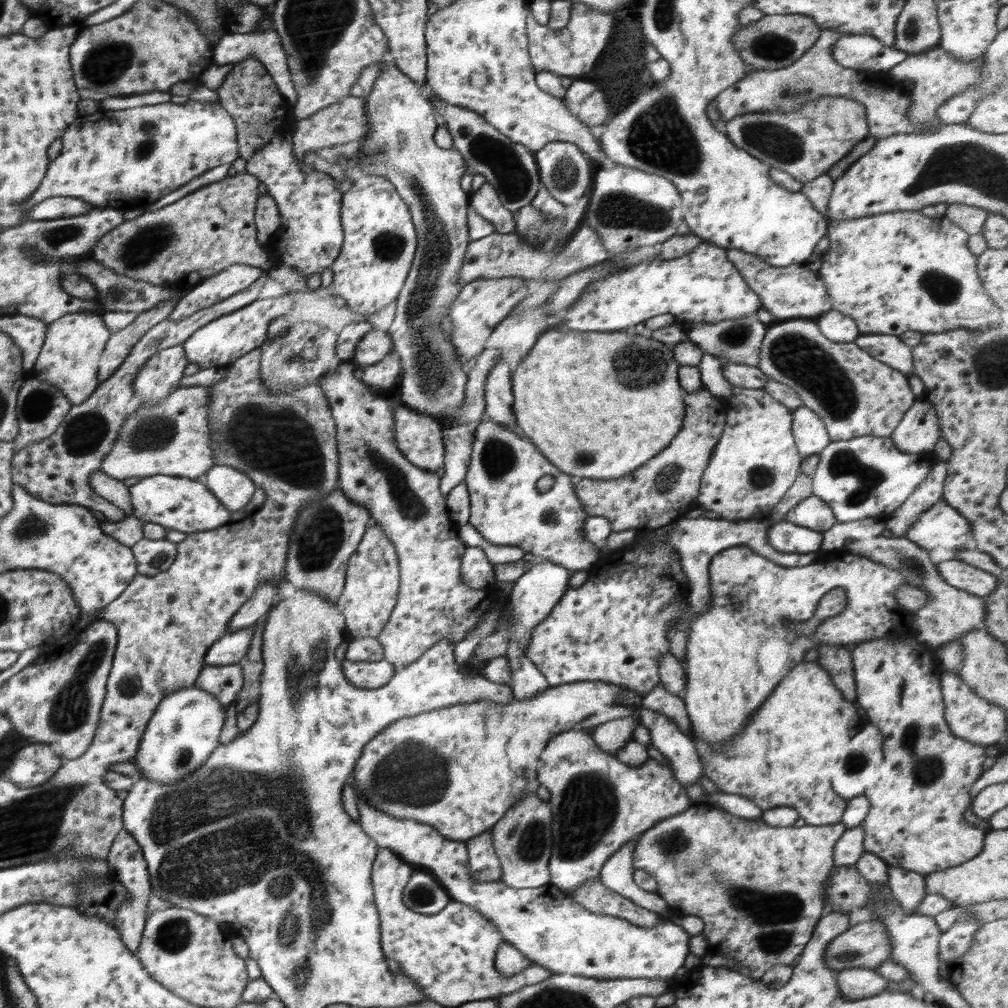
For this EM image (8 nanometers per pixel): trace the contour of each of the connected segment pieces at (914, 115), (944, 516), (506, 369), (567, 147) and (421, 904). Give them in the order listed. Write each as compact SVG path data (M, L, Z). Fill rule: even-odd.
M940 46L934 50L928 50L924 54L910 54L899 65L892 67L889 72L897 80L910 79L916 83L916 88L911 91L911 105L907 112L907 118L913 126L923 126L935 120L938 107L949 98L962 94L968 90L974 90L982 75L984 57L978 57L971 61L961 61L946 54Z
M944 500L920 514L904 537L928 550L928 554L932 550L958 553L965 546L973 546L968 520Z
M499 358L491 368L485 384L485 418L519 432L517 418L513 413L512 375L510 365Z
M552 142L538 152L534 153L535 161L540 175L542 186L548 190L550 196L560 200L560 204L576 204L582 194L586 194L590 188L592 176L592 162L576 144L570 142Z
M415 867L409 881L404 887L403 897L401 899L402 902L404 902L410 910L414 910L414 912L433 915L441 915L442 908L452 901L452 898L445 891L443 885L435 877Z

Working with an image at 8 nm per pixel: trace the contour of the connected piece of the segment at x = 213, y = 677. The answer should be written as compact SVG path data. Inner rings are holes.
M228 664L224 666L205 666L200 671L195 685L207 690L220 701L225 708L238 702L238 694L244 684L241 664Z

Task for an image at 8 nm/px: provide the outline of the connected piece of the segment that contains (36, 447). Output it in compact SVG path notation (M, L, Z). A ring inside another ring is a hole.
M264 271L258 281L237 296L233 295L178 322L168 318L150 328L146 336L132 348L117 372L103 380L88 400L77 405L73 404L70 412L63 418L62 424L50 437L44 441L30 443L23 449L15 451L14 464L11 465L11 477L14 479L14 484L23 486L24 490L35 495L35 498L42 502L84 506L98 516L106 518L106 521L110 523L127 518L127 512L96 494L91 477L102 469L103 461L106 460L108 453L114 448L115 441L118 440L119 430L127 418L126 410L134 394L134 382L139 370L146 365L148 357L155 352L181 345L191 334L211 320L230 314L256 300L266 280L268 280L268 273Z

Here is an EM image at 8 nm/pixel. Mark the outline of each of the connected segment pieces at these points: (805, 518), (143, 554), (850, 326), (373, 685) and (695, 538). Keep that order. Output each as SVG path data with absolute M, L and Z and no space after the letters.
M814 494L802 499L802 502L798 503L796 508L782 519L782 522L792 522L796 526L804 526L822 534L837 524L830 506Z
M142 537L142 540L131 546L131 550L138 562L139 573L146 576L168 570L178 556L177 544L166 538L152 540Z
M834 309L816 318L816 323L824 336L839 343L852 342L861 335L853 318Z
M345 658L341 665L345 678L359 689L379 689L386 685L396 672L394 665L386 659L358 662Z
M698 516L696 519L679 518L673 522L672 528L666 533L666 544L676 550L680 556L680 566L688 580L689 591L686 600L693 609L693 612L705 612L709 610L711 602L711 586L709 585L710 560L714 555L725 548L738 545L749 545L749 548L764 556L767 560L787 568L807 566L815 562L815 554L780 554L776 552L767 541L767 533L772 523L769 519L760 522L752 521L730 521L724 519L704 518Z

